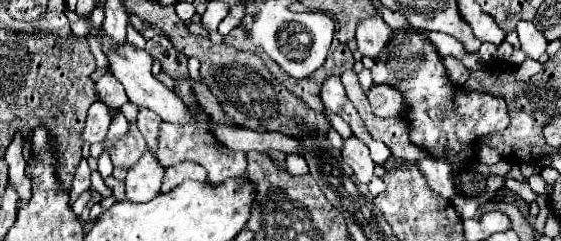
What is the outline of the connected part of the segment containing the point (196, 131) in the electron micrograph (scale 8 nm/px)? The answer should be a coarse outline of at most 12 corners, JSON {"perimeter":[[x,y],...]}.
{"perimeter":[[191,79],[173,91],[195,123],[161,123],[163,167],[197,161],[219,185],[243,175],[247,153],[227,149],[211,131]]}

